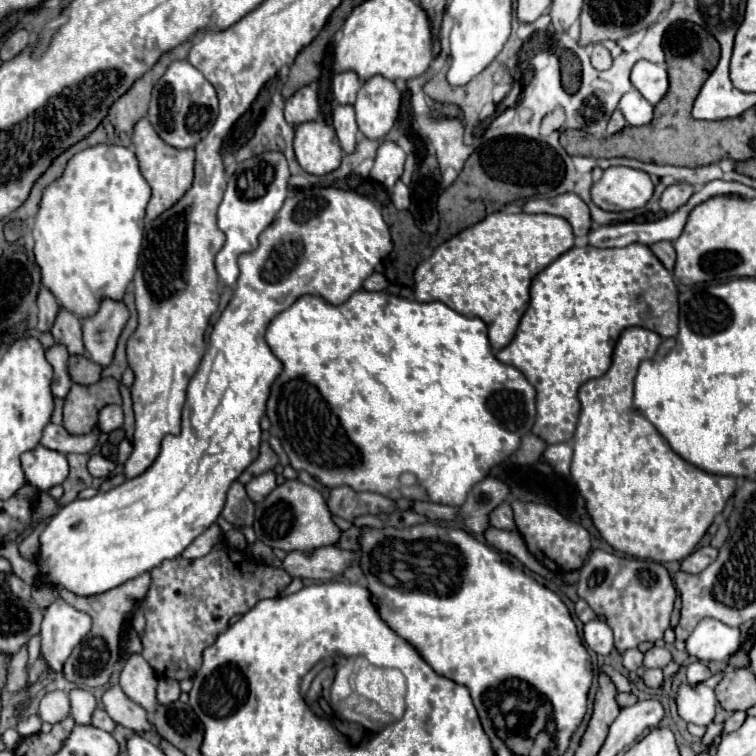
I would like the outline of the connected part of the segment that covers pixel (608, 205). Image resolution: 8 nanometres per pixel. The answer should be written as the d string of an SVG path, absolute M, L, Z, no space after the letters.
M610 166L592 186L592 202L608 212L642 208L654 192L650 176L626 166Z

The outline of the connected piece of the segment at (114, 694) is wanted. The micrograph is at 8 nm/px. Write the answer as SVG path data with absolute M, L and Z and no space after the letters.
M120 686L108 688L104 692L104 696L102 696L102 702L104 702L104 708L106 708L108 716L114 722L118 722L118 724L122 724L122 726L126 726L126 728L130 728L134 732L152 730L152 726L148 722L148 714L144 712L144 708L140 708L140 704L132 702L122 692Z

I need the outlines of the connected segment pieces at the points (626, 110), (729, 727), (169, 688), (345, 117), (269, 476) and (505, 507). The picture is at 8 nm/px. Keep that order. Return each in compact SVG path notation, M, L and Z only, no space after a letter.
M632 88L630 92L626 92L626 94L622 96L618 108L622 110L626 122L632 124L632 126L650 124L652 112L654 112L654 108L648 104L648 100L644 100L644 96L642 96L636 88Z
M734 712L730 718L726 718L726 722L724 722L724 728L722 728L722 734L730 734L730 732L738 730L738 728L742 726L744 718L746 718L746 714L744 714L744 712Z
M160 678L158 680L158 688L156 688L156 698L160 704L170 704L174 700L178 700L180 696L180 686L176 680L168 680L168 678Z
M338 104L334 108L332 120L334 120L334 128L336 128L342 150L346 154L354 152L356 142L358 142L358 124L356 124L356 118L354 118L354 106Z
M270 470L270 472L264 472L256 478L252 478L248 484L246 484L246 492L248 492L248 498L252 502L260 502L264 496L268 496L272 490L276 488L276 474Z
M508 502L500 504L500 508L496 508L496 512L492 512L490 518L490 526L500 528L500 530L516 530L514 518L512 518L512 508Z

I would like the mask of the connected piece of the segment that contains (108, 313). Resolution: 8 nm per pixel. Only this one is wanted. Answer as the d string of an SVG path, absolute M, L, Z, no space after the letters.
M104 298L100 302L98 312L88 318L82 318L82 334L84 348L88 356L100 366L108 366L112 362L116 340L128 320L128 308L122 300Z

